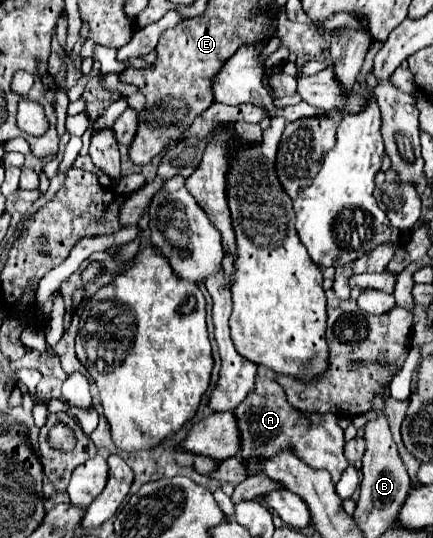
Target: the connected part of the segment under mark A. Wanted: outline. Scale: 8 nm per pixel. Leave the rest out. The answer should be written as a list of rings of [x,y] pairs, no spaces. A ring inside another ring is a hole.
[[[259,367],[255,391],[249,393],[247,401],[239,403],[235,407],[235,415],[239,421],[239,429],[243,431],[243,459],[271,459],[275,453],[279,453],[283,447],[291,447],[299,459],[303,459],[307,465],[315,469],[327,469],[333,477],[333,481],[339,481],[341,473],[347,469],[347,459],[343,455],[345,435],[339,427],[339,419],[333,413],[305,413],[291,407],[291,403],[285,399],[283,387],[273,381],[273,373]]]

